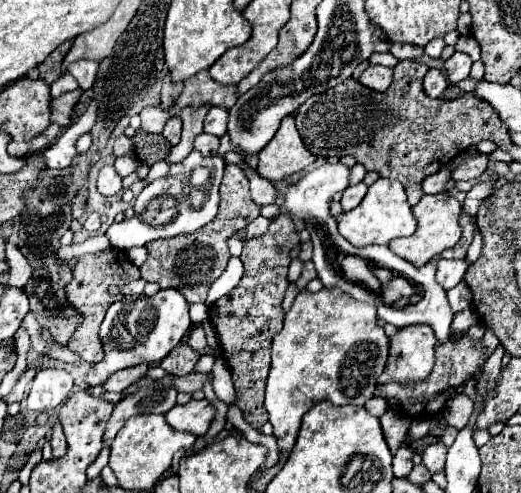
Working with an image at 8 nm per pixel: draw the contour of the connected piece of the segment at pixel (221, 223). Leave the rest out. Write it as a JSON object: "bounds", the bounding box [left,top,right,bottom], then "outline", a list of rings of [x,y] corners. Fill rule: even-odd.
{"bounds":[140,165,260,303],"outline":[[[226,165],[224,179],[220,185],[220,209],[218,215],[196,233],[178,235],[170,239],[158,239],[146,245],[148,259],[140,267],[142,279],[160,285],[162,289],[172,287],[178,289],[188,303],[206,303],[206,295],[210,285],[222,275],[226,269],[226,263],[230,259],[228,251],[228,239],[238,231],[244,229],[250,221],[254,221],[260,215],[260,205],[256,205],[250,197],[250,185],[248,177],[238,165]]]}

